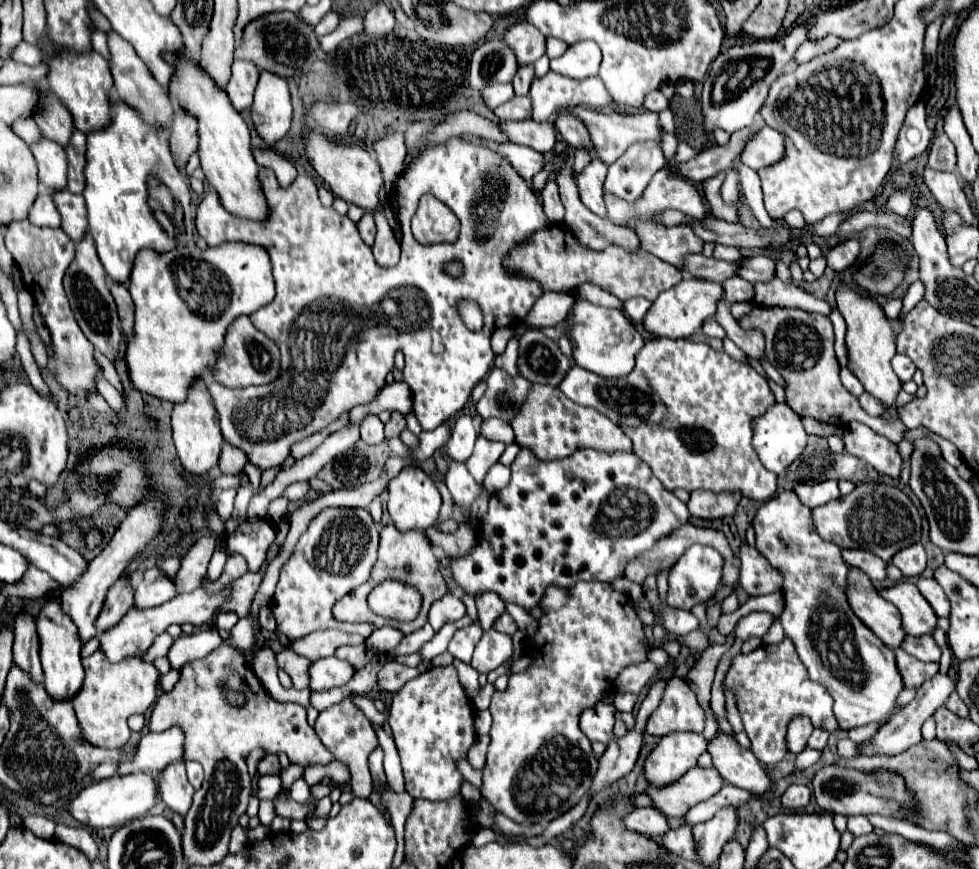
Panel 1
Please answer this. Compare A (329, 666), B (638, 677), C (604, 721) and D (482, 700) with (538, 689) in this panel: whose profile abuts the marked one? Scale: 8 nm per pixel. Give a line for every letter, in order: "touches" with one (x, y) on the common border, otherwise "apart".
A: apart
B: touches (625, 669)
C: touches (579, 721)
D: touches (490, 699)

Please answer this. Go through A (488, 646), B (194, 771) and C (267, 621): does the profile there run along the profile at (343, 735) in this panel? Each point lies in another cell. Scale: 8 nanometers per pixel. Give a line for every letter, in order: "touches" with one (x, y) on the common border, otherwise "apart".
A: apart
B: apart
C: apart

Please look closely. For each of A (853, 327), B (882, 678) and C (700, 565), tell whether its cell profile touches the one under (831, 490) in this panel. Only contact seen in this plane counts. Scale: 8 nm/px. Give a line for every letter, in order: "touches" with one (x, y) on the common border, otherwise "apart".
A: apart
B: touches (800, 500)
C: apart

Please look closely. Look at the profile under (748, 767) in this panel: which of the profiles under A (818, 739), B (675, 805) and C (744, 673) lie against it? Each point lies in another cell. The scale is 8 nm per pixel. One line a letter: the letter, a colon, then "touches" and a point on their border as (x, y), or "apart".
A: apart
B: touches (718, 773)
C: touches (755, 756)

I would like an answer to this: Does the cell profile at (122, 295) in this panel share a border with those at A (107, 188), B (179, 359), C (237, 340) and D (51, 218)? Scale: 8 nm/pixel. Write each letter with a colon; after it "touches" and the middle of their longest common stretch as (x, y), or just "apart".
A: touches (118, 282)
B: touches (133, 311)
C: apart
D: apart

